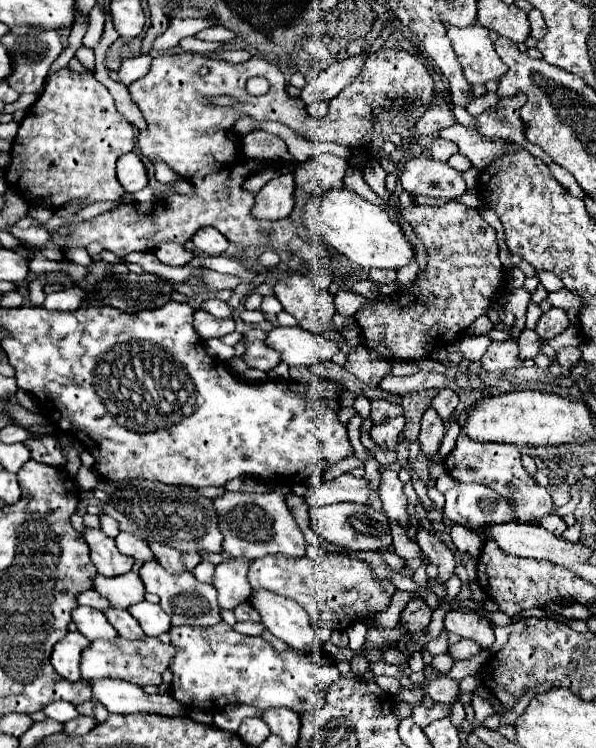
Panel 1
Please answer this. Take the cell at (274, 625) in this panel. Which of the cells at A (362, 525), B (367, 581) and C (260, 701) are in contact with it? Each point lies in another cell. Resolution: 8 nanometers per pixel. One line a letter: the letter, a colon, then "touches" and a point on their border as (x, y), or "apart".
A: apart
B: touches (291, 599)
C: touches (301, 652)

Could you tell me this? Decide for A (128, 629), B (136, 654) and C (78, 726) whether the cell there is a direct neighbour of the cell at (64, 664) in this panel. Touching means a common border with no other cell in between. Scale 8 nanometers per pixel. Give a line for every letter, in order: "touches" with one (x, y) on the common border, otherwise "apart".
A: apart
B: touches (80, 659)
C: apart

